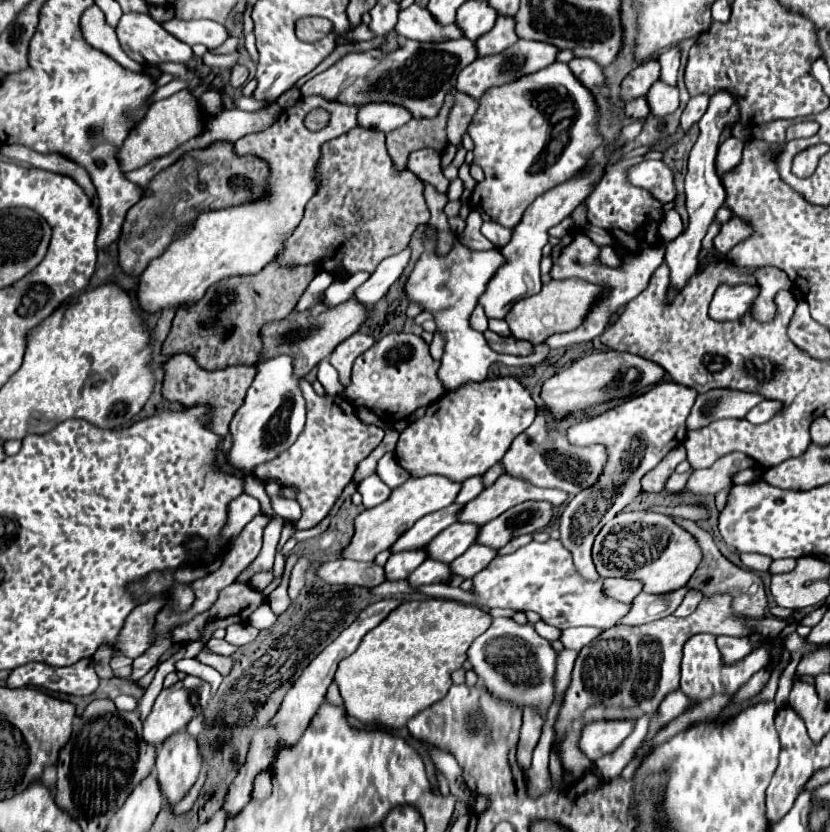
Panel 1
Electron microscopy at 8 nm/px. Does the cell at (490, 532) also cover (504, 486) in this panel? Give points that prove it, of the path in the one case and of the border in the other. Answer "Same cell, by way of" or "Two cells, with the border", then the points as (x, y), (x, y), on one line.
Two cells, with the border (479, 528), (483, 527), (485, 523), (493, 521), (495, 517), (499, 517), (507, 509), (528, 500), (548, 501), (551, 505), (554, 505), (554, 508)

